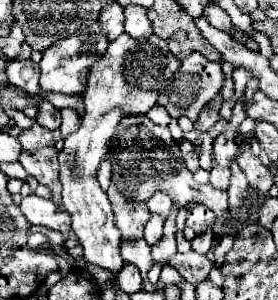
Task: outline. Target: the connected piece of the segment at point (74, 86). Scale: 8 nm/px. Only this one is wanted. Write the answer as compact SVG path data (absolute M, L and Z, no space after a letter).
M98 22L80 28L74 36L56 42L44 50L40 60L40 90L42 92L60 92L60 94L80 94L86 88L86 74L96 62L96 58L108 48L108 40L102 34Z

